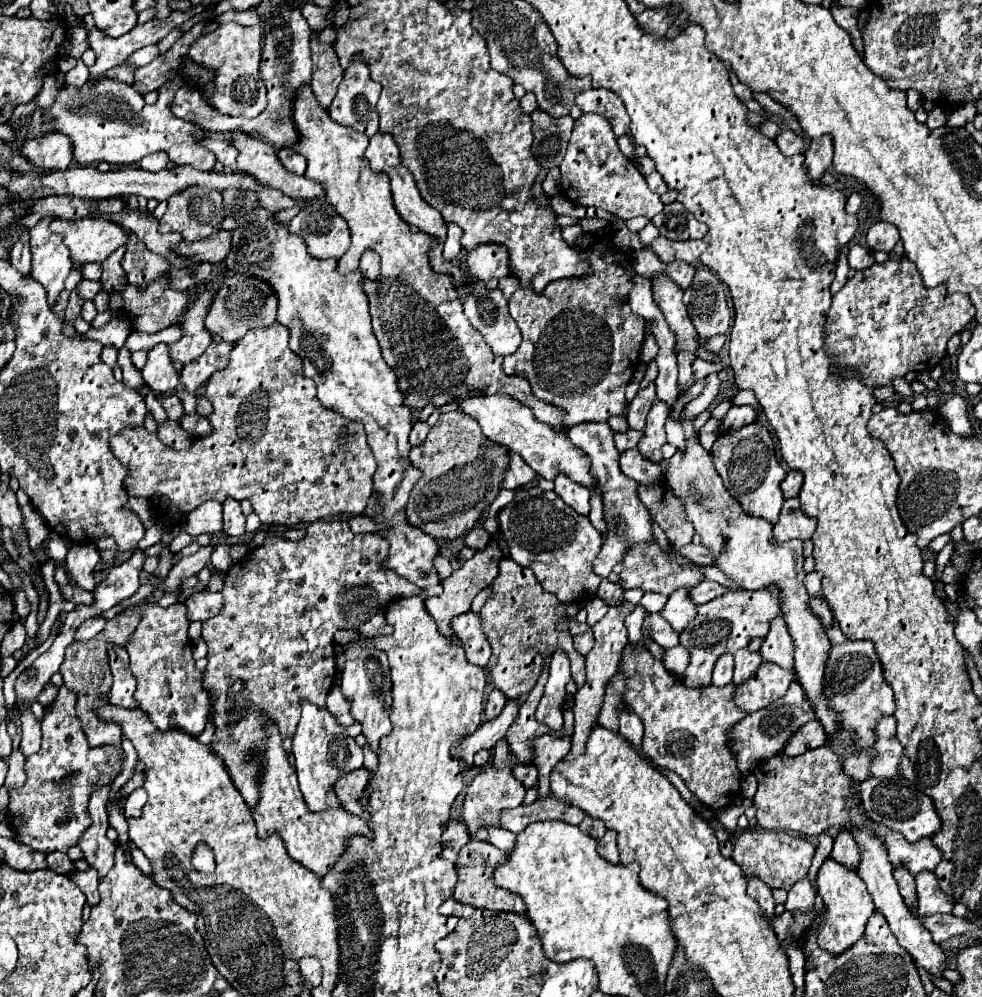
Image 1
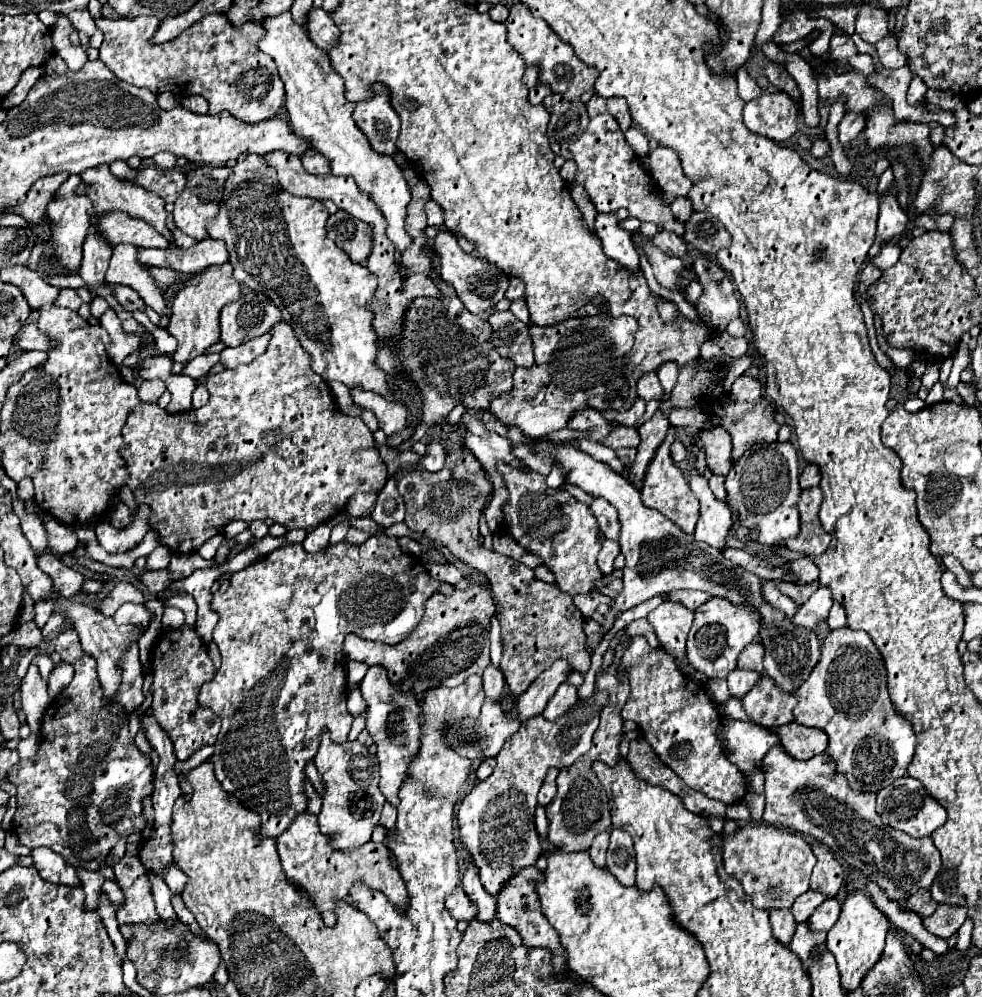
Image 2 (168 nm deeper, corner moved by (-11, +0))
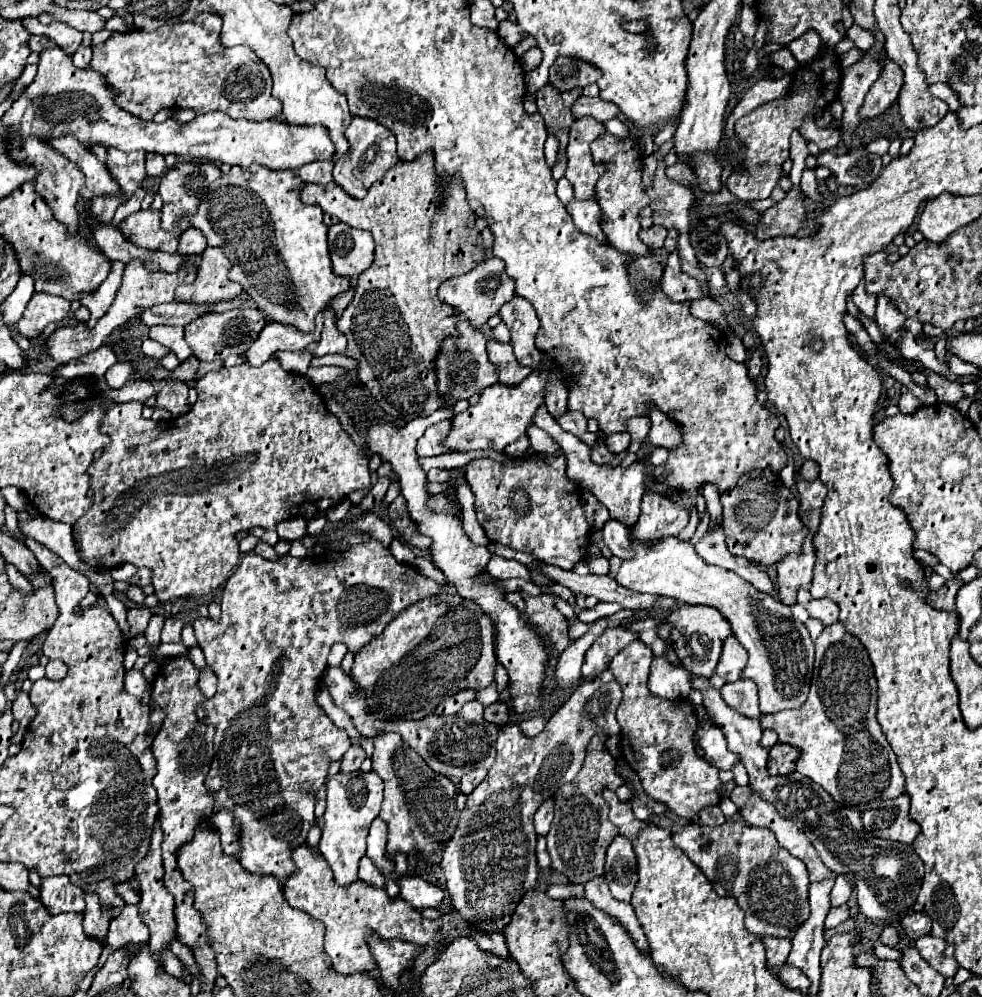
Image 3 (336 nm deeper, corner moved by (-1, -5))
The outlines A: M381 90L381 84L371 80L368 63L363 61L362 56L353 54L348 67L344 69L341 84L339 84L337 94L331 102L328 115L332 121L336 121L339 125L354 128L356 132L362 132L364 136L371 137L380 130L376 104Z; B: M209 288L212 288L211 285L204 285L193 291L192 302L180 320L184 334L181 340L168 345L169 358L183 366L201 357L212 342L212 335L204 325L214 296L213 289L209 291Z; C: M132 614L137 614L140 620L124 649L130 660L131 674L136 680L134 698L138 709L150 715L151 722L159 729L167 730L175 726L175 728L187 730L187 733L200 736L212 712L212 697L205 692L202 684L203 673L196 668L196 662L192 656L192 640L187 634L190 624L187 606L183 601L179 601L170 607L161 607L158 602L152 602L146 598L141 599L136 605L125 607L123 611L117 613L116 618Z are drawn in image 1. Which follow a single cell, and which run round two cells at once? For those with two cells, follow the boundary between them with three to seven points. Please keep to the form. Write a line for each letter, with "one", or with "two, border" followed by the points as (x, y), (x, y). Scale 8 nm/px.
A: one
B: one
C: one

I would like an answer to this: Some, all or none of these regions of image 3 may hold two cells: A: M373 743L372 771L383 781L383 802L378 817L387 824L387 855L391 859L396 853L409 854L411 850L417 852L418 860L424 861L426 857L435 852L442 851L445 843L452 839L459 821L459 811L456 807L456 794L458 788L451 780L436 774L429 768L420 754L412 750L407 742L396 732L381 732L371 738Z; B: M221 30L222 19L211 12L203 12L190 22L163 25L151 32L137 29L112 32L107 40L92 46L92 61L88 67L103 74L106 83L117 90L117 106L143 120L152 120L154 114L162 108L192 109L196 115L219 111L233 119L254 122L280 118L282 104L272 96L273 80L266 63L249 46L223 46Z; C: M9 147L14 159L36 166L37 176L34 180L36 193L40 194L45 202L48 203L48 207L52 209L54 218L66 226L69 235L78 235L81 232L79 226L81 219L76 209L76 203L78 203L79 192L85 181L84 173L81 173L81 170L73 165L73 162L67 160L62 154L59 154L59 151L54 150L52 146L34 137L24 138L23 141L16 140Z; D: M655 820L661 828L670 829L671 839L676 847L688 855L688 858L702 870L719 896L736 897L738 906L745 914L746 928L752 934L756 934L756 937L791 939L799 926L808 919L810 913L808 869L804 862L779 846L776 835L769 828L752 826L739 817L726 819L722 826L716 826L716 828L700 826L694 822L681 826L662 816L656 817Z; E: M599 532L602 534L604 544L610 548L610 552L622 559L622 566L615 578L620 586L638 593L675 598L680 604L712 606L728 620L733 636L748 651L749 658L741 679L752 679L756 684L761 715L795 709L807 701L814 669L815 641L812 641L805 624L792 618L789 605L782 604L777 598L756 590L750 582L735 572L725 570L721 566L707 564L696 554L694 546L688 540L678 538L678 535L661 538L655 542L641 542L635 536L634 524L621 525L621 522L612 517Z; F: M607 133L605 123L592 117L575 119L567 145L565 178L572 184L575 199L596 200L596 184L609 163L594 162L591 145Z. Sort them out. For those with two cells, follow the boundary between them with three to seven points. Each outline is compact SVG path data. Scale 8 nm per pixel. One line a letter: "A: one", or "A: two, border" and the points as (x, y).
A: one
B: one
C: one
D: one
E: two, border (626, 525), (625, 529), (631, 555), (622, 559)
F: one

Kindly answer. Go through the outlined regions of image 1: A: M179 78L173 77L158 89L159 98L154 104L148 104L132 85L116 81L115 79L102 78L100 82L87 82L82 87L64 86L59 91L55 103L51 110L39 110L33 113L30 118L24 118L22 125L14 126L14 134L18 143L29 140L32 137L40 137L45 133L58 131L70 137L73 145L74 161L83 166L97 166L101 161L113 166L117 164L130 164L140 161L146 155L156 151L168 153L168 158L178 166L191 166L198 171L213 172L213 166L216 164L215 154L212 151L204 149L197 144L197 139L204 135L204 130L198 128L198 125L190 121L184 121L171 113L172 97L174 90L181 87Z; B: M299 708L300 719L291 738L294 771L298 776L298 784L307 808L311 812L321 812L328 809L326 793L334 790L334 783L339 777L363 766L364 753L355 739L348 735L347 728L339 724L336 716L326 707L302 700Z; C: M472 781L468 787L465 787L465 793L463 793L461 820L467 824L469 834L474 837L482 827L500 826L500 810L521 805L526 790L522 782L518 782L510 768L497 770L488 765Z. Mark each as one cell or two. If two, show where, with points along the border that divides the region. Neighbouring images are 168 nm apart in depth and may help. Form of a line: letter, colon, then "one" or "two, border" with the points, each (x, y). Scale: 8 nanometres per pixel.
A: one
B: one
C: one

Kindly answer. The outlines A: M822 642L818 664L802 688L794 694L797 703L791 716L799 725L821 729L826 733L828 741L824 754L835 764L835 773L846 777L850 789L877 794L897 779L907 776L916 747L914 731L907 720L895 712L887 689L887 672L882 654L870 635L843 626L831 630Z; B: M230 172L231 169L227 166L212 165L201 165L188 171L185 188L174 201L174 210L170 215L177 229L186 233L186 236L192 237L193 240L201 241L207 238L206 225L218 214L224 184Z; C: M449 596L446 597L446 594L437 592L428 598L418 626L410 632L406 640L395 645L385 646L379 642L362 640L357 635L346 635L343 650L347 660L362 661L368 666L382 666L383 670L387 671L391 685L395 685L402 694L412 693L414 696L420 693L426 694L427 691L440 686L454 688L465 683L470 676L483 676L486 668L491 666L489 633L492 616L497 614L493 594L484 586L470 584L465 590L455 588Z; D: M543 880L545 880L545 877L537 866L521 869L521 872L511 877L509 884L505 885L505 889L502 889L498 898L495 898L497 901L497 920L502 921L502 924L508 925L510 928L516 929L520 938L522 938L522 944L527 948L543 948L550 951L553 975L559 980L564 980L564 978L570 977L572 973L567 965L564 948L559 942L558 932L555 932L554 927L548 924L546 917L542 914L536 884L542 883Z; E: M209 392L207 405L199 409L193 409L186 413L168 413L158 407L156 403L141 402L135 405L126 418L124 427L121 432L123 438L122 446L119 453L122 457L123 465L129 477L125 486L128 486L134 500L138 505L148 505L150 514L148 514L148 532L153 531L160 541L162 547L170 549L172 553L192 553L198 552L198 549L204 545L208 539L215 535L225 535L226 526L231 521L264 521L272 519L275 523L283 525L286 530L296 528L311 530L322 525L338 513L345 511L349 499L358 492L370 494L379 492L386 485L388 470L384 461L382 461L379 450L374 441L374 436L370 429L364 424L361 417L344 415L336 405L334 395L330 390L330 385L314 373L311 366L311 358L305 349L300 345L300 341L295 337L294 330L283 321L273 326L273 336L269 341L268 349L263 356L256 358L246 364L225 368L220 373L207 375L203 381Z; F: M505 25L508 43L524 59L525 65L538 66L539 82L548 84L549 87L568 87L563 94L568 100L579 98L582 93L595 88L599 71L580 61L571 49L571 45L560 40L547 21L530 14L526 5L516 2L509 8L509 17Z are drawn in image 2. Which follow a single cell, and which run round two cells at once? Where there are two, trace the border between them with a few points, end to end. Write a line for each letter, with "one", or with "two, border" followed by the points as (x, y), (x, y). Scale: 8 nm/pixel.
A: one
B: one
C: one
D: one
E: one
F: one

